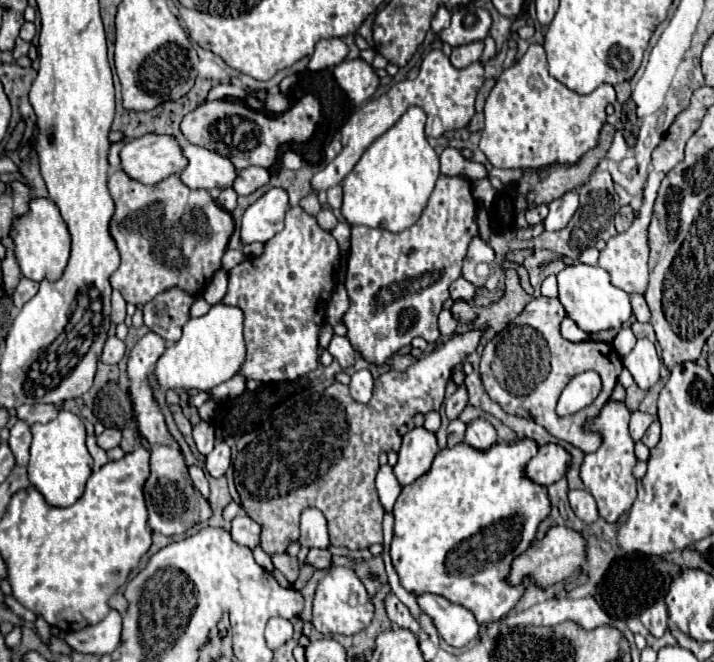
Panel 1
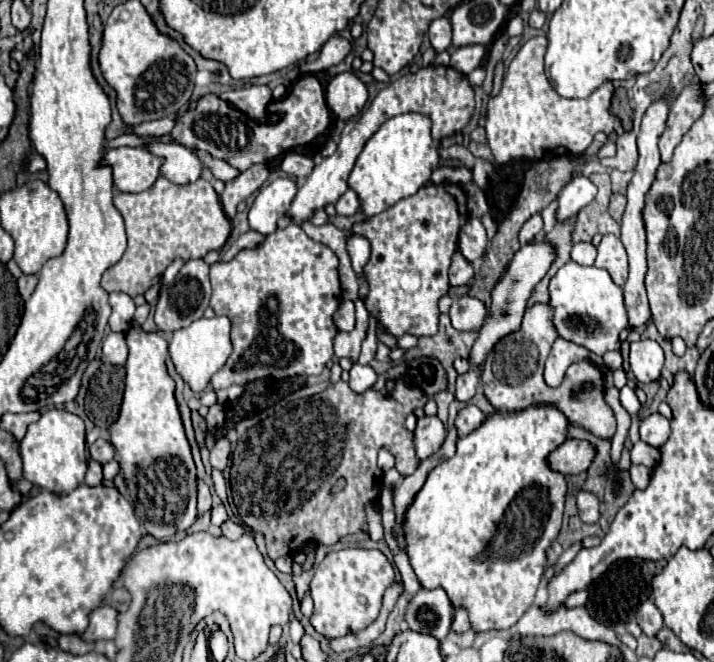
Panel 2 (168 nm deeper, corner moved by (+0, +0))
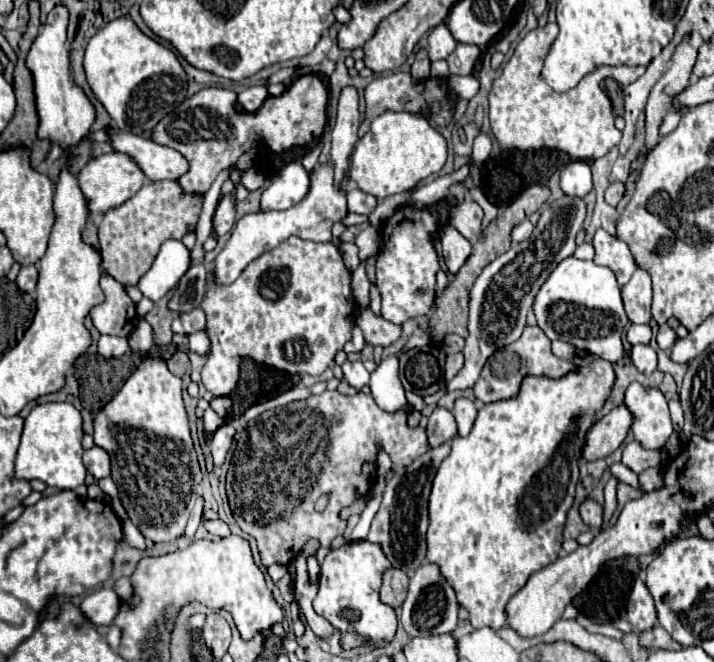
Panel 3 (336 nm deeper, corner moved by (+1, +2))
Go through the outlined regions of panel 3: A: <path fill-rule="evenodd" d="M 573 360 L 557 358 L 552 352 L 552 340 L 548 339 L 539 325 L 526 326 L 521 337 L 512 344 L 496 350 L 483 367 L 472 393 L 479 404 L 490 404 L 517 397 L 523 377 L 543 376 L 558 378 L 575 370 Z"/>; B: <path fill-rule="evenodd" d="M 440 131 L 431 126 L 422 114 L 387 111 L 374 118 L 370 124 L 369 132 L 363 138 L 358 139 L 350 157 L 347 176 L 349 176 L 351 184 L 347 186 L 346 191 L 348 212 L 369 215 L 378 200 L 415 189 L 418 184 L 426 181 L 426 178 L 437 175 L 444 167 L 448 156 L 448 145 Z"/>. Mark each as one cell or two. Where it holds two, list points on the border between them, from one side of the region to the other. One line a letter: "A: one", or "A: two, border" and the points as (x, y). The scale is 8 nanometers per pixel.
A: one
B: two, border (351, 183), (354, 183), (362, 191), (374, 195), (378, 199)

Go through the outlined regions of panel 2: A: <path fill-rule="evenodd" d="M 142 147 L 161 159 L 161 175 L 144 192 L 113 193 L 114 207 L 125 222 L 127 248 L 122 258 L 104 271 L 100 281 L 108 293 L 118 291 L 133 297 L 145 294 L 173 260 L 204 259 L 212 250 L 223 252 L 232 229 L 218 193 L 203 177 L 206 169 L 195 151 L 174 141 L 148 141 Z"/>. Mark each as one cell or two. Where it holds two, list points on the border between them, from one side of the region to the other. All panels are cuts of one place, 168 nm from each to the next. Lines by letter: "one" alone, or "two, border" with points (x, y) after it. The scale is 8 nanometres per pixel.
A: two, border (161, 175), (173, 183), (179, 184), (189, 183), (200, 176), (202, 177)

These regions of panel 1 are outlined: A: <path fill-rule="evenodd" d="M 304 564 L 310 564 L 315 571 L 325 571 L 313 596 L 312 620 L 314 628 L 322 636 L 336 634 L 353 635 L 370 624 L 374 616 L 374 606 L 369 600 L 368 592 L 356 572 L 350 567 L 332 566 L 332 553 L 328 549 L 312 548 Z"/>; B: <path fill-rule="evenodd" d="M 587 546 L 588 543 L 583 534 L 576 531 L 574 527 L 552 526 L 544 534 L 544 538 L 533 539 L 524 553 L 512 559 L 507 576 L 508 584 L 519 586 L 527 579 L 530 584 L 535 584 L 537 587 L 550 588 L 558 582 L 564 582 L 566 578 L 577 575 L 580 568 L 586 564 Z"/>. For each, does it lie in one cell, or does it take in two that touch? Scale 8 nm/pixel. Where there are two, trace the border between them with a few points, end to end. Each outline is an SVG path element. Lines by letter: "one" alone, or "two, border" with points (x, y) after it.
A: one
B: one

